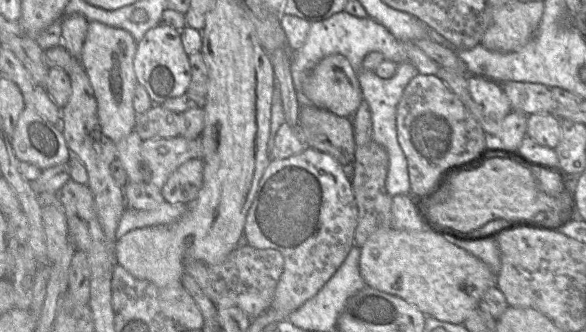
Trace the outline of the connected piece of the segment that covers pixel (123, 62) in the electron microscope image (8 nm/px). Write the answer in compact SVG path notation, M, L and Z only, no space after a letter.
M89 22L79 58L97 101L98 119L102 133L115 144L130 134L135 126L136 113L133 108L133 93L138 81L133 61L136 45L131 34L123 29L107 26L100 22Z

